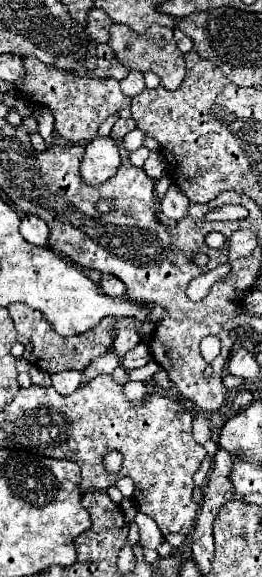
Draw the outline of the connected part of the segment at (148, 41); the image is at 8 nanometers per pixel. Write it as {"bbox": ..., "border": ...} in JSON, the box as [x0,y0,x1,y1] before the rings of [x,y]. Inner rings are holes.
{"bbox":[109,23,185,89],"border":[[[115,23],[111,29],[109,45],[115,51],[115,55],[123,61],[123,65],[127,65],[131,71],[141,71],[141,73],[153,71],[155,75],[159,75],[161,85],[165,89],[177,89],[185,77],[183,53],[177,49],[177,43],[173,39],[173,29],[169,29],[169,27],[153,25],[145,35],[139,35],[131,27],[123,27],[123,25]]]}

